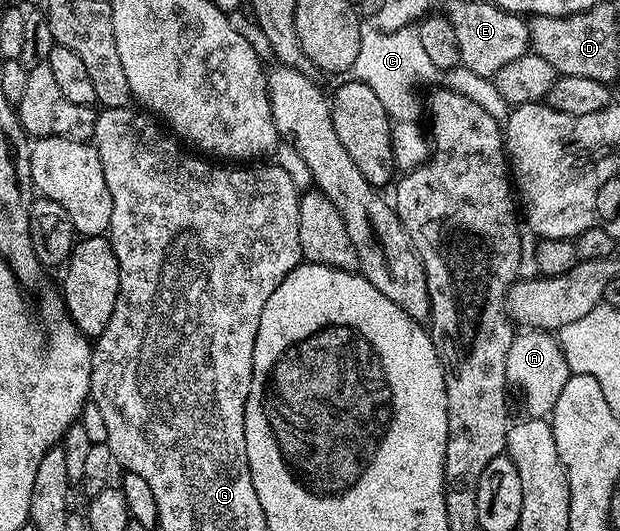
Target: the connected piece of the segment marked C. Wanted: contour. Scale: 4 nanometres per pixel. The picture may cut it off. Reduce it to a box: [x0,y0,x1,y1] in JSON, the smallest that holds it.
[351,27,439,121]

